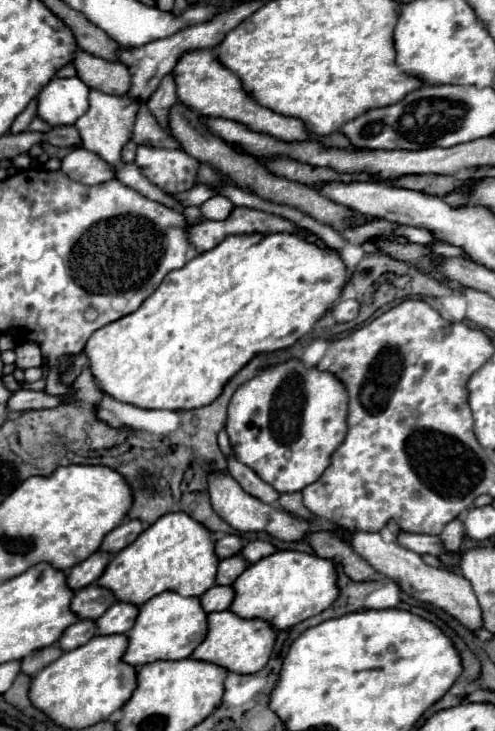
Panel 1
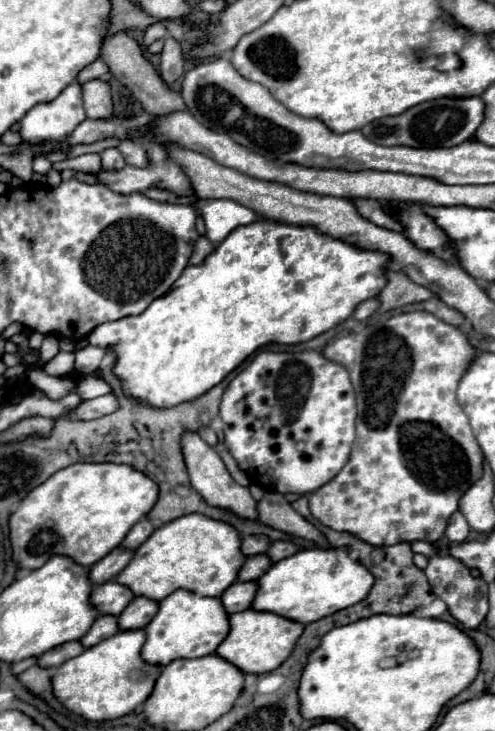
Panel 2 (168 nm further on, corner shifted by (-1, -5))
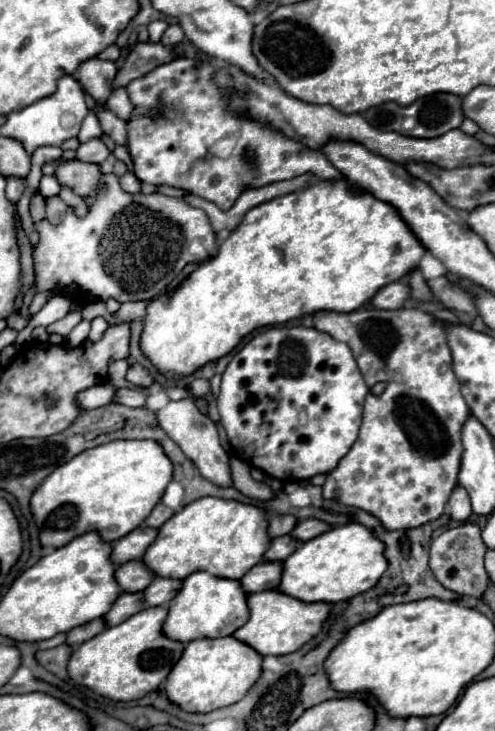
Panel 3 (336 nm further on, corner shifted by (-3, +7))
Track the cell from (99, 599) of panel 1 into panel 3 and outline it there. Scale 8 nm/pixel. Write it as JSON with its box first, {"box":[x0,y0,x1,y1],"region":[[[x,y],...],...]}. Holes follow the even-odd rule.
{"box":[115,560,153,592],"region":[[[131,560],[129,564],[121,564],[115,570],[115,580],[123,592],[141,592],[153,580],[153,574],[145,568],[141,560]]]}

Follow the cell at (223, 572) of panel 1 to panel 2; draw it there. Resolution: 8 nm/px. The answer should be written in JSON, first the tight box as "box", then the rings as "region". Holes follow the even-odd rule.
{"box":[239,554,271,582],"region":[[[259,554],[259,556],[249,556],[243,564],[243,568],[239,570],[239,580],[247,582],[247,580],[259,580],[267,568],[271,566],[271,558],[267,554]]]}

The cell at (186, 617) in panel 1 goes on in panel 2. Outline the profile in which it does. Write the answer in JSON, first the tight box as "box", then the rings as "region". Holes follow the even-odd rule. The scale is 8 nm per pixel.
{"box":[141,590,229,664],"region":[[[177,590],[159,602],[159,612],[145,628],[147,640],[141,650],[149,664],[169,664],[177,658],[199,658],[213,654],[229,634],[229,614],[219,598],[203,598],[189,590]]]}

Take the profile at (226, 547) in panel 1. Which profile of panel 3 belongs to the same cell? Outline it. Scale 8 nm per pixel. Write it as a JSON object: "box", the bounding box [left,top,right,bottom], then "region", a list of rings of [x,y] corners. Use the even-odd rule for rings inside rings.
{"box":[267,516,297,538],"region":[[[275,516],[275,518],[269,520],[267,534],[269,534],[269,538],[277,538],[277,536],[283,536],[283,534],[289,534],[295,524],[297,524],[295,516]]]}

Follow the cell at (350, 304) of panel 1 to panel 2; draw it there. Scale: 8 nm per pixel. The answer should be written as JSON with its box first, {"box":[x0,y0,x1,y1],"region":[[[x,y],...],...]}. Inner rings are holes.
{"box":[353,298,381,320],"region":[[[369,298],[369,300],[365,300],[365,302],[361,302],[361,304],[357,306],[353,318],[357,318],[357,320],[367,320],[379,306],[381,306],[381,302],[379,302],[377,298]]]}

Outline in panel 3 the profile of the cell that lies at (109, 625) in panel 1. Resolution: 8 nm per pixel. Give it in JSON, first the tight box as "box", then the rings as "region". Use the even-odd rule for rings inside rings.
{"box":[143,576,181,608],"region":[[[155,576],[153,582],[143,590],[143,600],[147,608],[153,606],[165,606],[181,588],[181,580],[169,580],[169,578],[159,578]]]}

